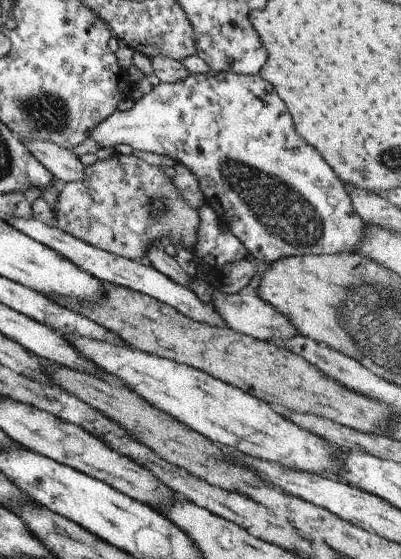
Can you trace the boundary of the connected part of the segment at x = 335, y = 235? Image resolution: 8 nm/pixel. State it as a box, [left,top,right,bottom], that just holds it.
[88,70,366,264]

